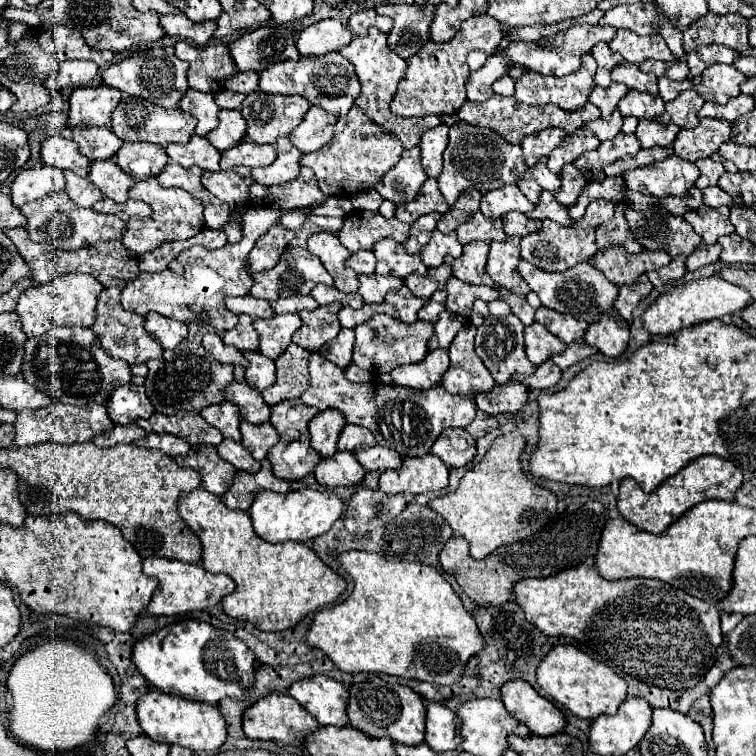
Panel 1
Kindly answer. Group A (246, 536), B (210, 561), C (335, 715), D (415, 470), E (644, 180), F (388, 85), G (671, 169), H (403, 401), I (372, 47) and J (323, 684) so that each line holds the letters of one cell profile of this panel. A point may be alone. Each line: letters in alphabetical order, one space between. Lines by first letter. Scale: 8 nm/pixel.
A B
C J
D
E G
F I
H

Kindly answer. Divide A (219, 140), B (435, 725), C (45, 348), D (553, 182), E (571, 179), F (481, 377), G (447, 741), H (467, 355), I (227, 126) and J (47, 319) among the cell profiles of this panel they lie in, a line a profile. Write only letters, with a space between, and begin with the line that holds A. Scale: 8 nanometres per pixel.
A I
B G
C
D
E
F H
J

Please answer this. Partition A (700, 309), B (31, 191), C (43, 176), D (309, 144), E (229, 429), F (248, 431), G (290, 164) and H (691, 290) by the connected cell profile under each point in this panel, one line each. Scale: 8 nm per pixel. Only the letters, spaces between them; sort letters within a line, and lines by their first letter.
A H
B C
D
E
F
G

